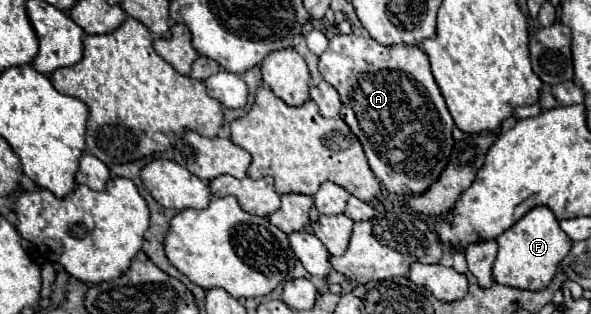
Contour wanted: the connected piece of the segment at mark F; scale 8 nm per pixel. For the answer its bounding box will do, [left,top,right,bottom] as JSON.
[493,206,573,292]

